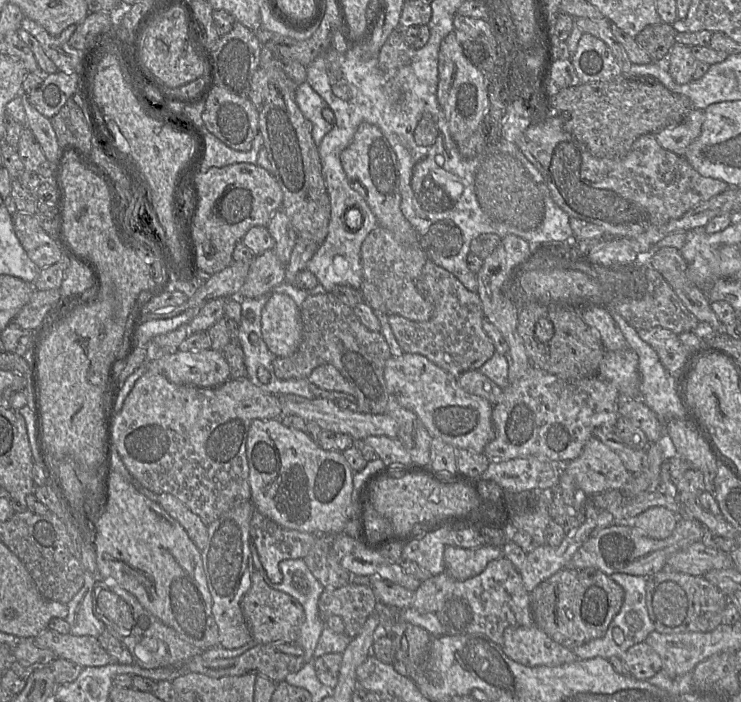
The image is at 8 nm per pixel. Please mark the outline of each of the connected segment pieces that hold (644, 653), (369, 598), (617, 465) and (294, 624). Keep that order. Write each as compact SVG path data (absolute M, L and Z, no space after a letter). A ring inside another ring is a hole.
M645 641L630 647L620 659L640 681L647 681L662 669L660 656Z
M349 582L338 588L325 588L318 600L318 610L324 621L332 615L340 616L345 633L354 638L375 611L376 603L377 598L370 585Z
M592 437L587 441L580 455L576 459L562 465L562 471L565 471L572 476L577 488L582 490L586 497L609 490L622 491L631 478L631 473L624 467L619 456L595 437Z
M255 568L251 578L251 587L242 598L241 610L252 639L258 644L295 642L305 618L301 604L289 594L271 588Z

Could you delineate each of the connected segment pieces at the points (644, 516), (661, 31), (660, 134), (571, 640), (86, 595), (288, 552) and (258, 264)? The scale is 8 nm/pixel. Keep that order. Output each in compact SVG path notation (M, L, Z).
M651 507L631 521L631 526L649 538L662 540L672 534L677 521L678 516L673 511Z
M660 22L645 27L635 37L635 40L653 61L666 60L675 44L676 33L671 24Z
M693 109L677 126L656 132L655 138L664 149L683 156L687 147L700 135L704 119L704 110Z
M563 568L529 593L530 611L534 624L553 641L570 650L604 637L612 620L620 612L624 598L623 588L605 573L594 568Z
M85 572L84 586L67 604L69 612L66 621L70 625L70 633L75 636L98 638L106 630L106 625L93 612L96 605L93 589L98 580L102 580L99 575Z
M258 510L253 512L250 531L260 562L273 583L282 581L279 562L304 558L319 535L285 528Z
M274 249L256 256L250 264L246 281L239 293L232 297L240 304L245 298L259 298L285 282L286 267L277 258Z

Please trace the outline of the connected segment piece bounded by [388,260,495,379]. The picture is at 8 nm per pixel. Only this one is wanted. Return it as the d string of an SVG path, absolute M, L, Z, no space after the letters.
M431 260L425 263L417 283L422 296L432 304L433 315L426 322L415 322L389 314L388 322L404 353L420 354L458 379L465 372L479 370L495 353L483 330L484 313L477 292L469 291L450 272Z

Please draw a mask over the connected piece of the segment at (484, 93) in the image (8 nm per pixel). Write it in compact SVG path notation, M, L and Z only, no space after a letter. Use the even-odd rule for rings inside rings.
M456 31L442 41L438 56L437 99L444 111L453 140L458 144L476 132L489 108L487 76L465 55Z

